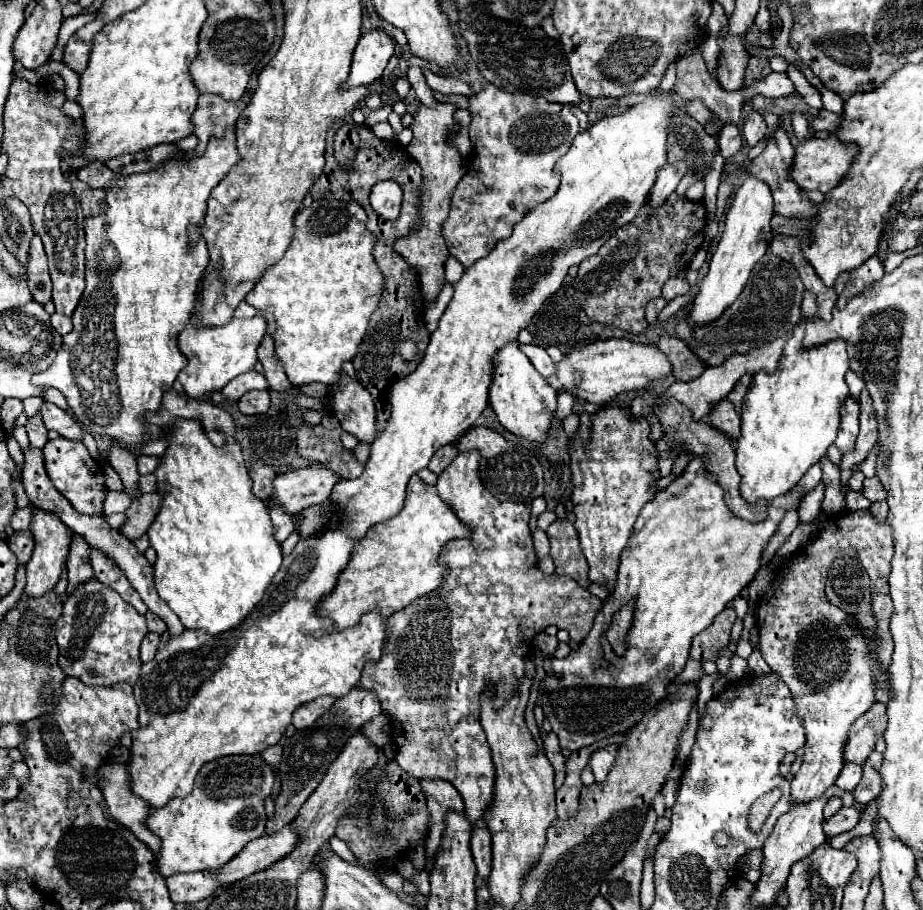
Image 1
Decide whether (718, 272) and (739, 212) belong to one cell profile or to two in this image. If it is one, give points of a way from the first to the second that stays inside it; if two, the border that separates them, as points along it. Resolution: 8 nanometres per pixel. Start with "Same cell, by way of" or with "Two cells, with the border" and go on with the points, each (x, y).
Same cell, by way of (718, 258)

